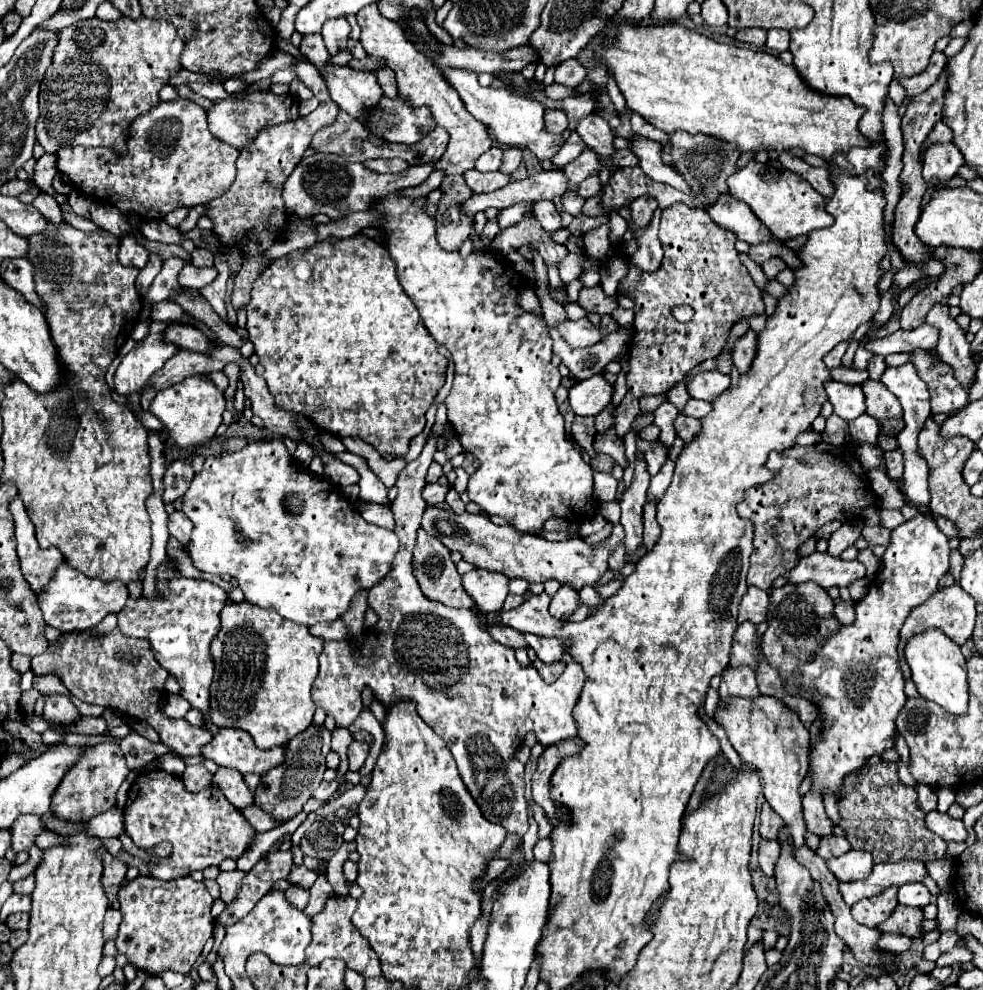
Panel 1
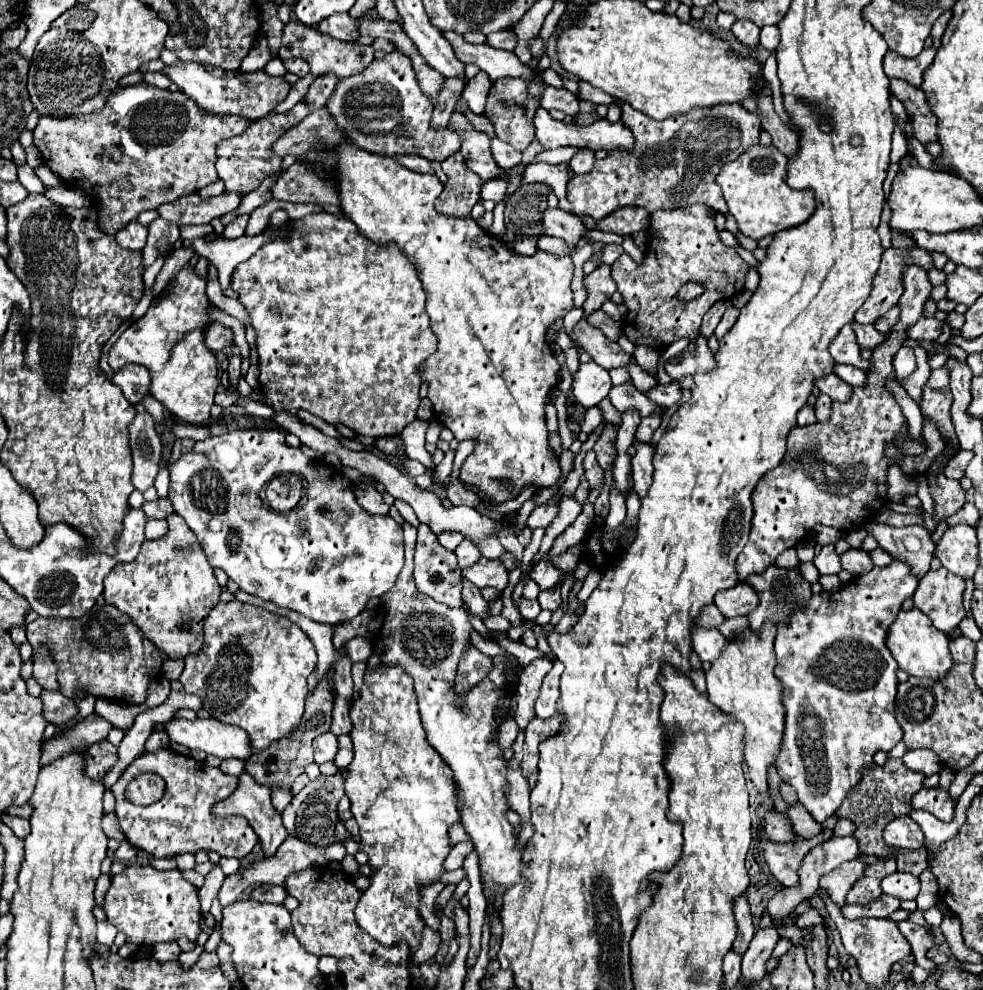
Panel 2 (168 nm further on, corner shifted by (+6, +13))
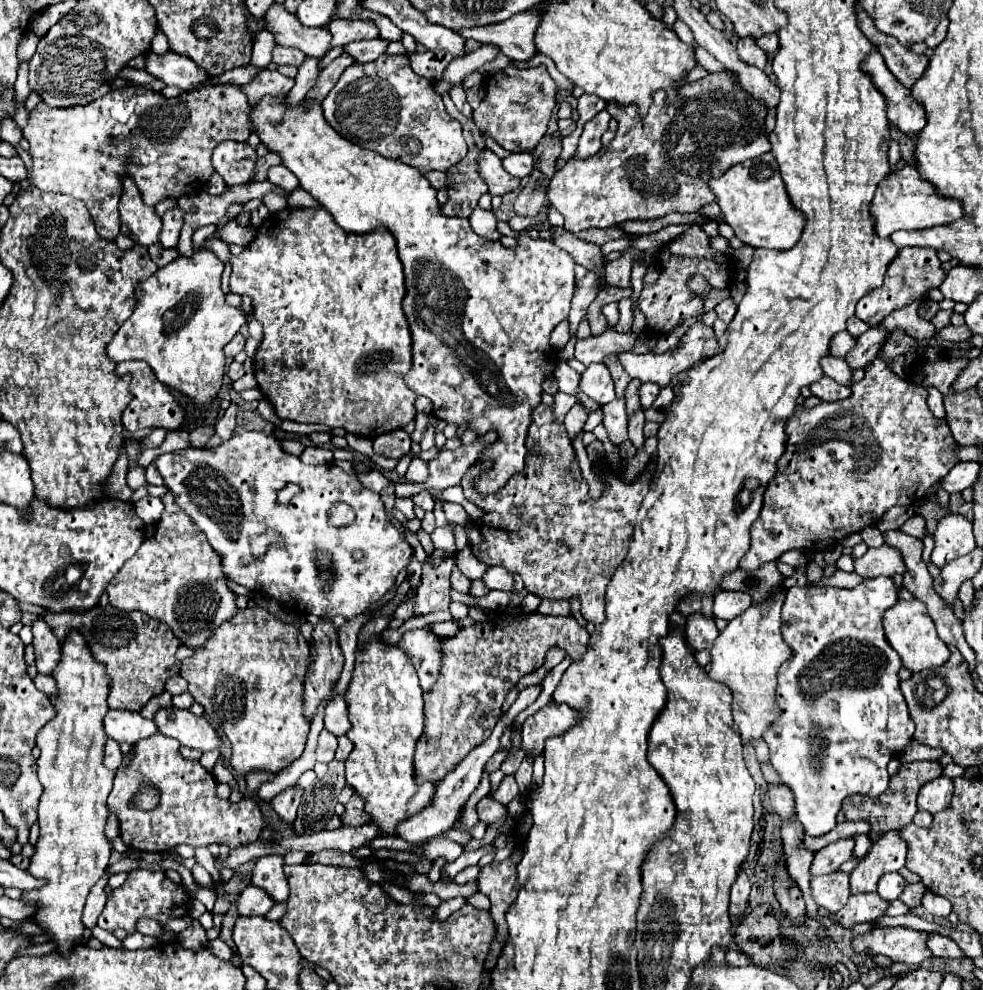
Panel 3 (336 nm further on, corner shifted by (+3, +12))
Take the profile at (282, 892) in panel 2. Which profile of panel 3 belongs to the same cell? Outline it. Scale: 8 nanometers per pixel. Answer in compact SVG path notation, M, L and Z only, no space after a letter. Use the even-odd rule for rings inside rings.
M248 884L238 896L238 914L240 916L264 916L274 906L274 900L260 888Z

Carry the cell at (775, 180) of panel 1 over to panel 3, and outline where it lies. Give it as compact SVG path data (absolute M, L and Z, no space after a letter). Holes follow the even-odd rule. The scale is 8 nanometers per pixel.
M772 152L740 162L720 178L712 178L710 190L716 196L716 204L722 210L724 222L732 226L736 238L746 246L788 250L800 240L804 216L792 206Z

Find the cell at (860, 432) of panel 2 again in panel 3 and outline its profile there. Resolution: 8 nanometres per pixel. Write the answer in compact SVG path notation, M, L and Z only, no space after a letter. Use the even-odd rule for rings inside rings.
M902 330L890 332L882 356L866 366L866 376L852 386L852 396L848 400L822 402L816 408L800 410L790 418L786 424L786 450L778 460L776 478L766 488L762 512L752 526L752 546L740 560L742 570L758 570L762 564L778 560L780 554L792 548L810 552L828 550L844 536L860 532L866 526L876 526L892 506L910 506L924 500L928 490L960 462L956 456L958 444L954 442L948 424L936 418L926 404L926 388L898 378L888 368L888 362L894 356L912 352L912 342L916 340Z

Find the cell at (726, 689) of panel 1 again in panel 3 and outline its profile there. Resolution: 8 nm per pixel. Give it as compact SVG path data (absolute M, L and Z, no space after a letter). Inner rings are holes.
M692 614L686 620L686 640L694 650L710 648L718 636L714 618L702 618L702 614Z

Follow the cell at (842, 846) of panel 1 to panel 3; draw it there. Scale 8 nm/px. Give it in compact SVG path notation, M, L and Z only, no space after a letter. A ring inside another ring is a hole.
M768 784L768 794L770 794L772 808L782 818L790 818L794 814L794 796L792 796L792 792L790 792L790 788L786 784L778 784L778 786Z

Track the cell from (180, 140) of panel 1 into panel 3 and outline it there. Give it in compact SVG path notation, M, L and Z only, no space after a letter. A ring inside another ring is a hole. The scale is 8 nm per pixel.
M218 84L218 86L208 86L208 88L202 88L202 90L194 90L194 92L184 92L182 96L178 98L164 98L160 92L152 92L152 90L142 90L142 88L120 88L120 90L110 90L108 94L104 94L102 98L90 102L90 104L84 104L84 106L70 106L70 108L50 108L48 104L40 102L32 112L30 112L30 118L28 118L28 124L26 128L22 130L24 138L28 140L30 144L30 150L28 154L32 156L32 170L28 172L28 182L32 186L36 186L38 190L42 192L58 192L58 194L68 194L68 196L74 196L74 198L80 198L84 200L86 208L90 210L92 214L92 220L96 224L96 230L98 234L104 238L104 240L114 240L120 232L120 216L118 216L118 202L120 202L120 196L122 196L122 178L124 176L130 176L136 186L140 188L142 192L142 198L148 206L154 206L158 204L160 200L168 198L168 196L184 196L184 194L192 194L200 188L206 186L206 182L210 180L210 176L214 174L214 166L212 166L212 150L214 146L218 146L218 142L224 142L224 140L236 140L236 142L246 142L250 132L252 132L252 126L250 126L250 104L248 104L248 98L246 94L240 90L240 86L236 84Z

